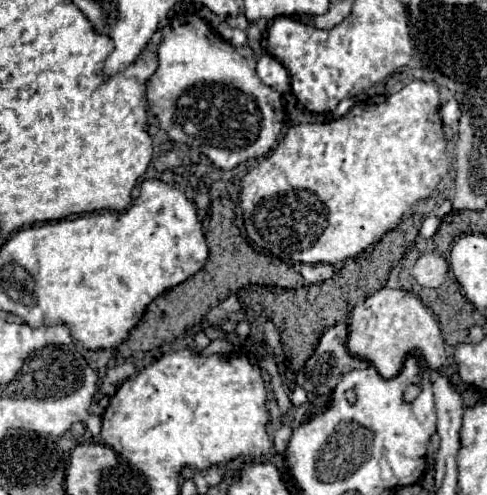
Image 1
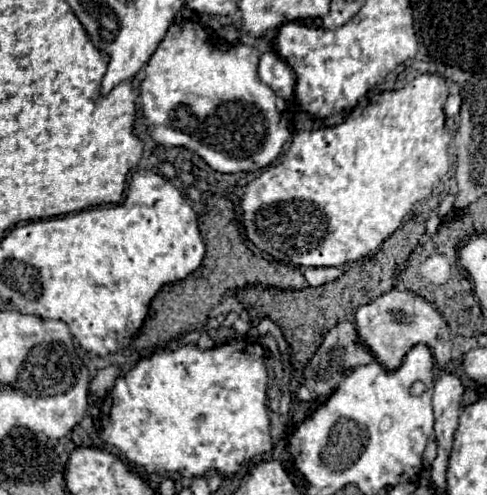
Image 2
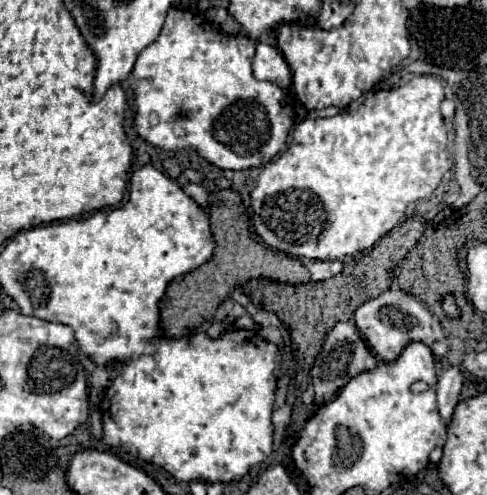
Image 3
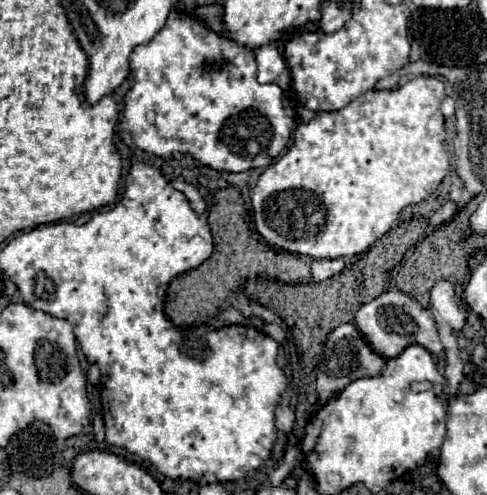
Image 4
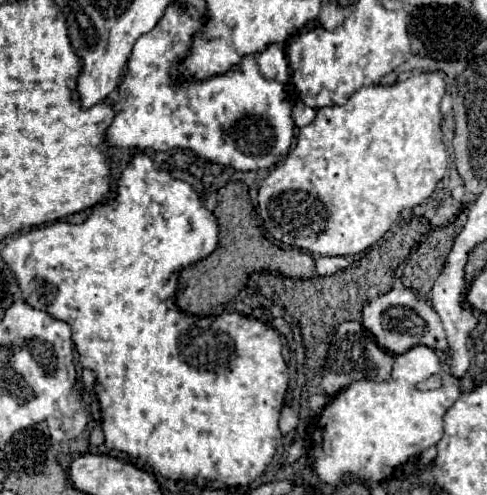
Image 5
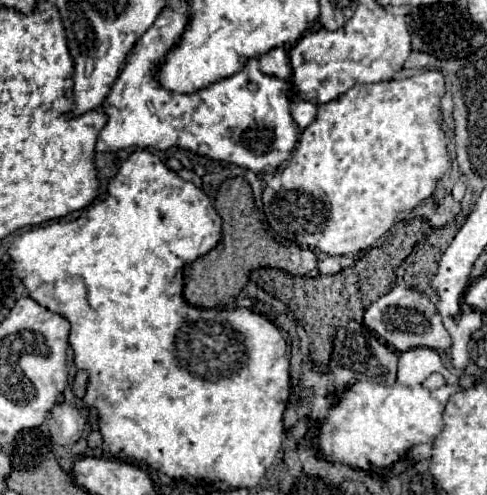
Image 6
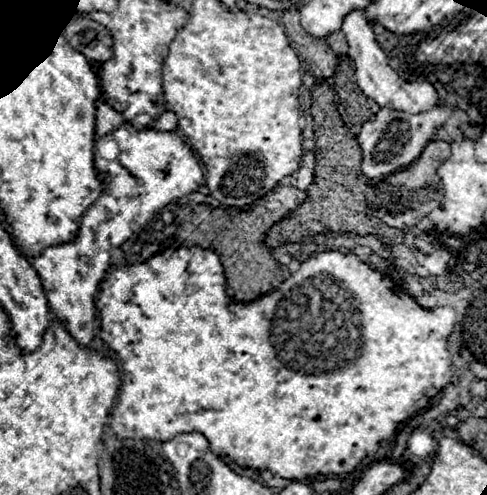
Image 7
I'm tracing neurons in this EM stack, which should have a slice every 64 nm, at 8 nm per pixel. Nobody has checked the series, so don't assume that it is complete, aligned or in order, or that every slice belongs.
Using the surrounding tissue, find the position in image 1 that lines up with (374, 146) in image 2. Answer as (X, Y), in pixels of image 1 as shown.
(372, 142)

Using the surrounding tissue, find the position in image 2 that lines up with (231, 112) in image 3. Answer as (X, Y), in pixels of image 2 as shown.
(230, 118)

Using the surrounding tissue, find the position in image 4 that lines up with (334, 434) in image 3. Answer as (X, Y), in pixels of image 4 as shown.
(335, 433)

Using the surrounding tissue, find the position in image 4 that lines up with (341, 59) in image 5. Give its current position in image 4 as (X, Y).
(342, 61)

